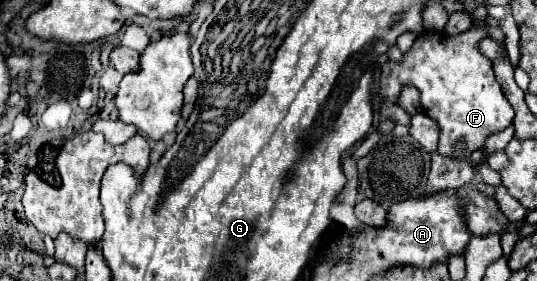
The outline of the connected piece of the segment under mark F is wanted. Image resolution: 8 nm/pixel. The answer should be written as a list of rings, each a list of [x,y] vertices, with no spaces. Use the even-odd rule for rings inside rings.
[[[472,27],[456,37],[424,31],[416,37],[412,49],[404,53],[400,63],[386,61],[380,65],[378,93],[384,99],[398,103],[400,89],[406,85],[412,85],[420,91],[420,107],[424,115],[434,119],[440,127],[438,153],[442,157],[468,161],[476,149],[484,147],[490,135],[506,129],[514,119],[512,105],[508,105],[498,81],[494,79],[492,61],[478,51],[478,41],[484,37],[486,33],[478,27]],[[460,141],[466,143],[466,151],[456,155]]]

